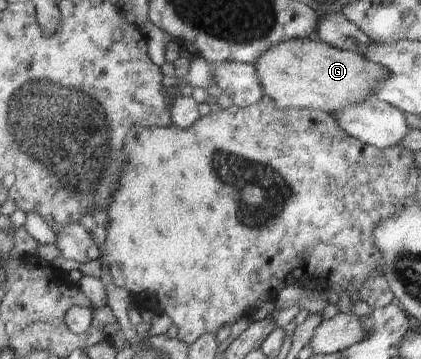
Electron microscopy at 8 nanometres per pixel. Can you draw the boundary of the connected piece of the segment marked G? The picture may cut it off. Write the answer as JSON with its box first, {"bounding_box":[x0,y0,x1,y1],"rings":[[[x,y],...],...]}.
{"bounding_box":[253,38,387,114],"rings":[[[292,38],[288,41],[281,41],[259,53],[253,61],[253,68],[263,95],[269,97],[277,108],[320,110],[327,114],[338,108],[356,102],[360,103],[362,100],[370,98],[369,89],[375,84],[375,81],[381,81],[387,74],[381,65],[367,60],[360,53],[338,49],[317,38],[314,40]]]}

